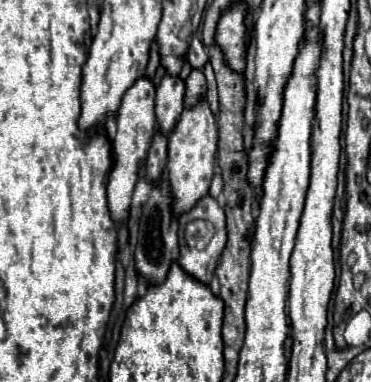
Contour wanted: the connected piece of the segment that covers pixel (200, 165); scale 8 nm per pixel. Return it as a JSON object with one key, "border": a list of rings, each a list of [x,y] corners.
{"border":[[[200,97],[200,101],[194,107],[186,107],[182,111],[174,131],[168,137],[168,173],[170,173],[170,185],[174,185],[174,213],[178,215],[184,213],[186,209],[194,207],[198,199],[208,195],[210,181],[214,175],[216,149],[218,149],[218,125],[206,97]]]}

